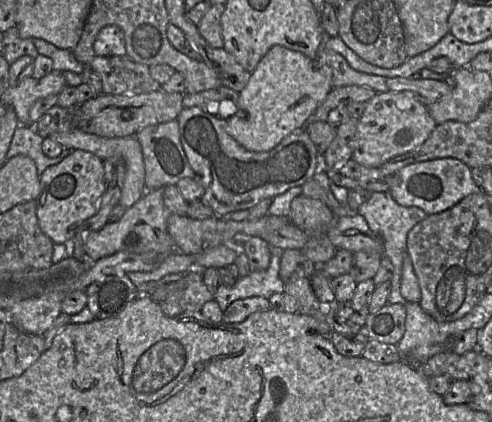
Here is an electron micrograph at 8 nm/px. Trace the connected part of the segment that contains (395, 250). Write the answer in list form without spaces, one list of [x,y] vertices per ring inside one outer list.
[[[374,192],[370,199],[362,204],[356,211],[359,215],[365,218],[369,228],[379,235],[384,242],[384,255],[388,257],[393,264],[393,273],[390,279],[391,292],[388,297],[389,304],[402,304],[405,306],[407,301],[403,298],[400,292],[402,267],[404,257],[407,252],[407,237],[410,230],[419,222],[423,221],[428,214],[421,208],[412,206],[404,207],[399,205],[391,196],[390,192]]]

